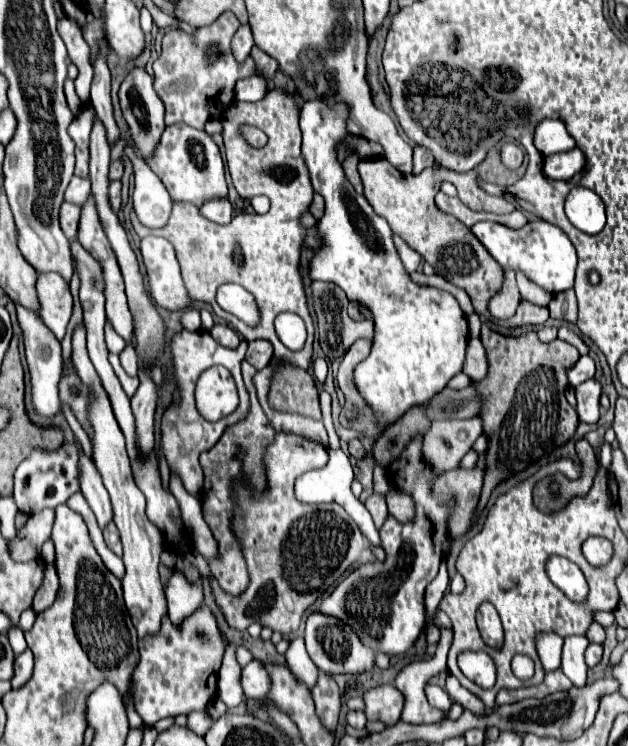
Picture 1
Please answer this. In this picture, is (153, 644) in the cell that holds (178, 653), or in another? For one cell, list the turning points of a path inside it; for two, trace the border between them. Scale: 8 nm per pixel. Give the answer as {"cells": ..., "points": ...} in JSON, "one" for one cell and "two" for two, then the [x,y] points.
{"cells":"one","points":[[167,649]]}

